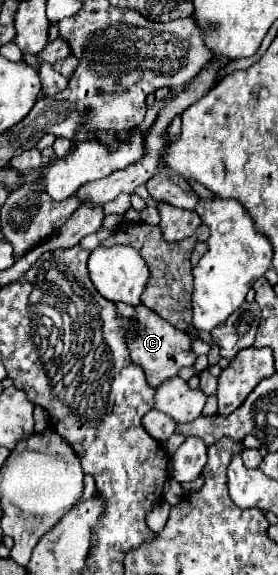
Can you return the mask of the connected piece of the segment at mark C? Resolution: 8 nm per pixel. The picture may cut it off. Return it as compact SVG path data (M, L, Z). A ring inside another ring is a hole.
M145 305L135 307L135 317L129 319L133 331L127 331L127 347L131 353L131 361L145 371L145 379L151 387L159 387L165 379L177 375L181 367L191 367L195 355L191 353L191 337L185 331L171 327L163 317L151 311Z

